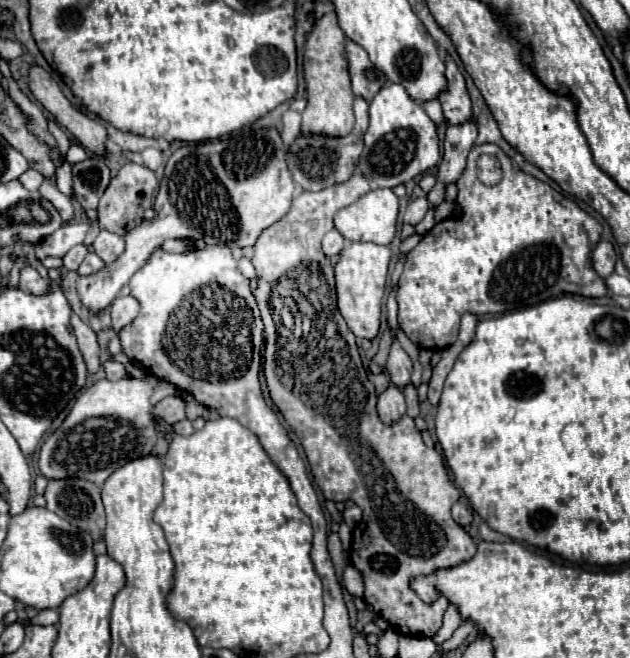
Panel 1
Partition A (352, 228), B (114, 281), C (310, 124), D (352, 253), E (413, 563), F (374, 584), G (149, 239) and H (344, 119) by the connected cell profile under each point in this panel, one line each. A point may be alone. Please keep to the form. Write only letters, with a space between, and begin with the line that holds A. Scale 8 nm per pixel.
A
B G
C H
D
E F

